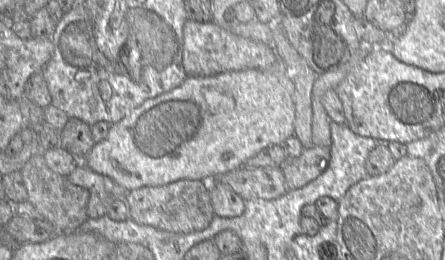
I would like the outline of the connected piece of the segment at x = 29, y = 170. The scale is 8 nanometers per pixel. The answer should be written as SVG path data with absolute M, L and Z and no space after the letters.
M42 152L33 155L20 172L27 189L28 201L33 204L43 219L54 226L56 235L74 232L88 219L89 191L52 171L47 166Z

